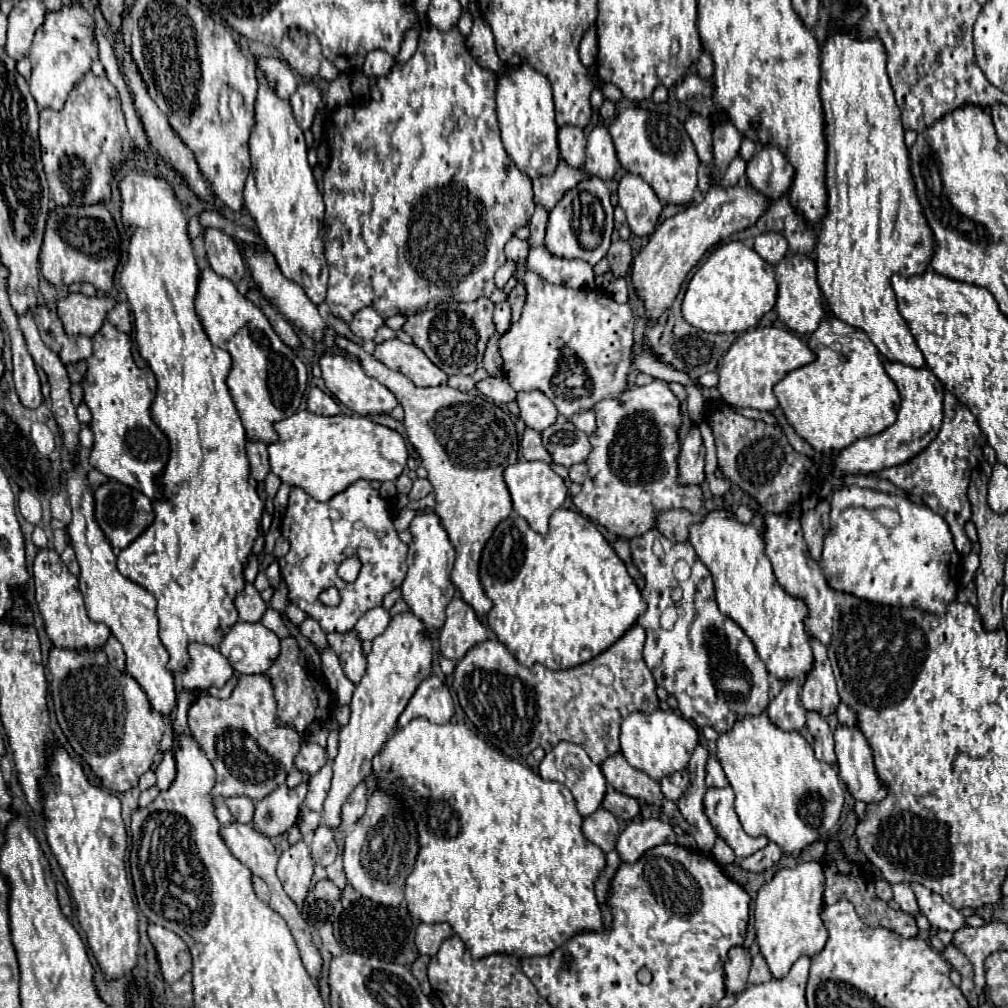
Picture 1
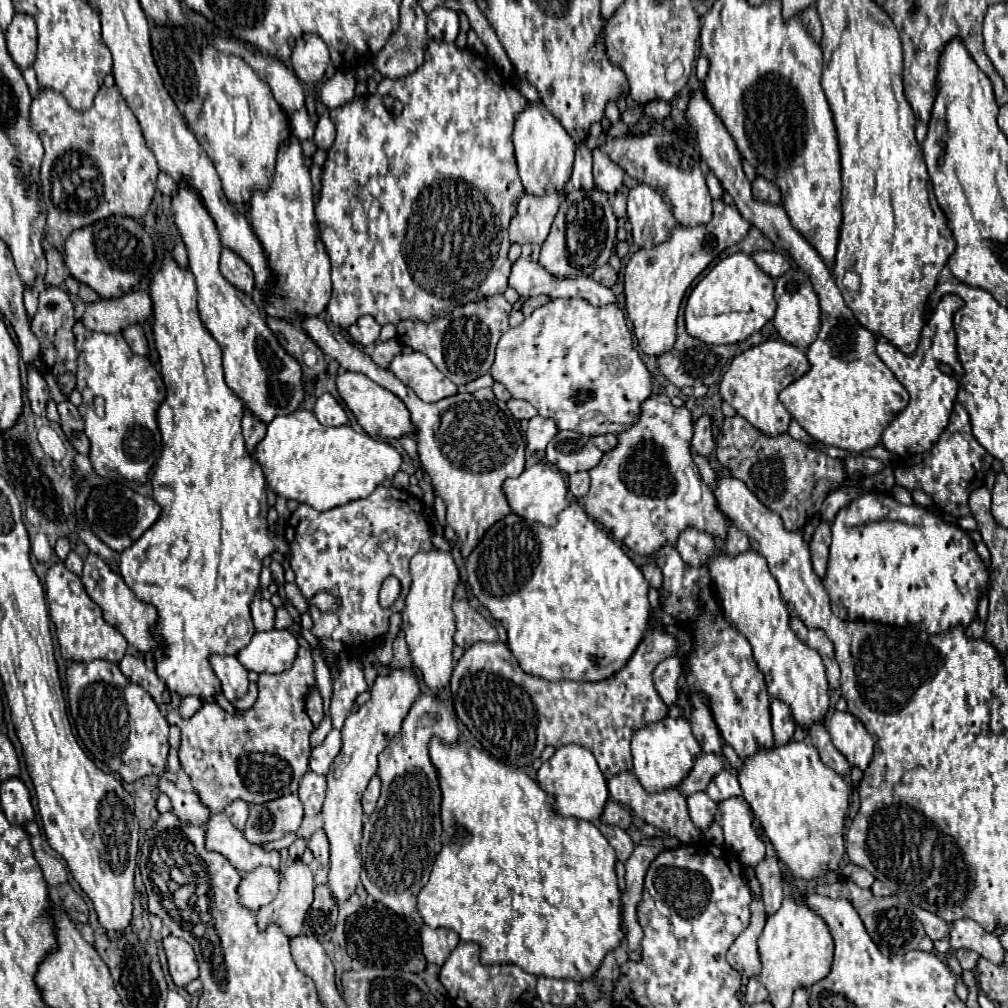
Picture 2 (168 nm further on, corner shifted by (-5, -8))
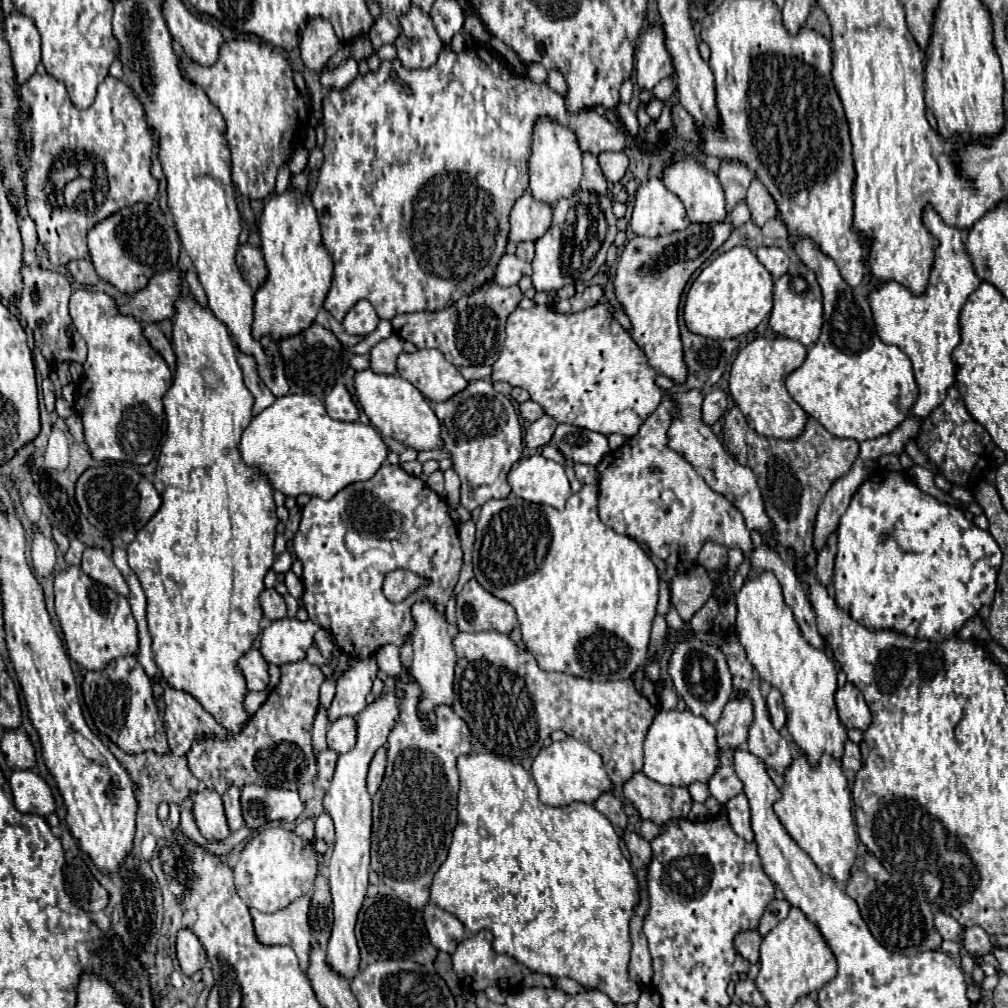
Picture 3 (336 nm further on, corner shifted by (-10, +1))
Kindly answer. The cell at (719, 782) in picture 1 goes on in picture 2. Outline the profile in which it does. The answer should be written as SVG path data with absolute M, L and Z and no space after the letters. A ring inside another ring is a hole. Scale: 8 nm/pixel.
M727 770L719 772L719 774L711 780L711 784L707 786L705 792L707 792L707 796L709 796L713 802L723 802L723 800L727 800L727 798L731 798L731 796L741 796L741 794L743 794L741 788L739 788L737 776L731 774L731 772L727 772Z

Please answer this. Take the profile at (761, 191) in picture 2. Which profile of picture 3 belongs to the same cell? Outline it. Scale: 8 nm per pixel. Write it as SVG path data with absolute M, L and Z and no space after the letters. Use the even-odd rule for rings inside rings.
M752 179L752 185L748 189L748 195L746 195L746 201L748 201L748 207L752 211L752 221L756 225L764 225L768 219L776 217L778 209L776 209L776 203L772 199L772 195L768 193L768 189L764 187L764 183L760 183L760 179Z

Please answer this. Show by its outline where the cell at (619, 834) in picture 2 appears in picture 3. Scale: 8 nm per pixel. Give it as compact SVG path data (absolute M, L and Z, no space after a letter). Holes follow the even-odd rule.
M624 831L622 835L628 851L630 851L630 863L634 869L640 869L640 867L646 867L650 863L650 857L652 857L652 849L650 849L650 843L646 839L642 839L638 833L634 831Z

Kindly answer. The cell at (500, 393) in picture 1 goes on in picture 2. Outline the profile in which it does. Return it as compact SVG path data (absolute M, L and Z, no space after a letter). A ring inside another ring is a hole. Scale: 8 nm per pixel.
M509 400L507 402L507 408L519 420L531 420L537 414L537 410L529 402L525 402L525 400Z

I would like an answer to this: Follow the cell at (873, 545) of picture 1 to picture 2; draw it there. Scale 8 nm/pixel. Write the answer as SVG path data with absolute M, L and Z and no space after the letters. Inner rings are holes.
M865 492L859 500L853 500L851 504L847 504L847 508L843 508L835 522L831 524L831 532L833 532L833 542L831 542L831 556L829 556L829 566L827 566L827 574L823 578L823 586L831 598L831 610L833 614L837 614L841 620L863 620L863 622L881 622L881 624L891 624L891 626L907 626L907 624L923 624L923 628L929 634L945 634L955 626L963 626L967 628L975 616L977 616L977 606L981 596L987 592L987 568L985 562L981 560L981 556L975 550L975 542L969 540L969 534L965 530L961 530L955 524L945 522L941 516L927 512L925 508L919 506L905 506L899 504L895 498L887 496L887 494L879 494L879 492Z

